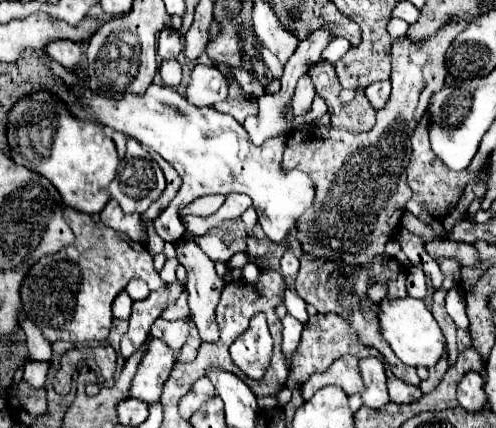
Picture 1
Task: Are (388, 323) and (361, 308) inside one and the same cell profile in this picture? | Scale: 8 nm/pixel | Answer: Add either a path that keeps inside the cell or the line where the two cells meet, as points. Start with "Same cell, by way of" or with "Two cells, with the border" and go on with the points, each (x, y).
Two cells, with the border (378, 303), (377, 318), (381, 336), (393, 349), (394, 355), (397, 355), (397, 358), (403, 364), (416, 367)

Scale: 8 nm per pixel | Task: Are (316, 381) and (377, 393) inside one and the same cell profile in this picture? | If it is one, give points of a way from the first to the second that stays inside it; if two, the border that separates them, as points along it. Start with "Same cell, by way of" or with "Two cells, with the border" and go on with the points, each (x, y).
Two cells, with the border (360, 359), (359, 366), (365, 387), (365, 391), (362, 393)

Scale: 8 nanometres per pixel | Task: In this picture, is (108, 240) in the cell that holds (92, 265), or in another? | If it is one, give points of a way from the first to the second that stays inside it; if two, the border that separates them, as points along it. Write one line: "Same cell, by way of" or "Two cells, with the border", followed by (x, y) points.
Same cell, by way of (97, 250)

